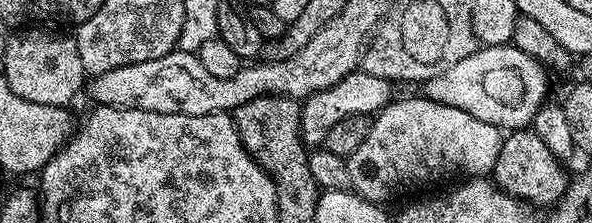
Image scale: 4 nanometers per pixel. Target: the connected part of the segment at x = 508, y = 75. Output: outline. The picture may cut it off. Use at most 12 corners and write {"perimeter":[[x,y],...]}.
{"perimeter":[[484,45],[422,82],[431,101],[500,131],[548,100],[537,59]]}

